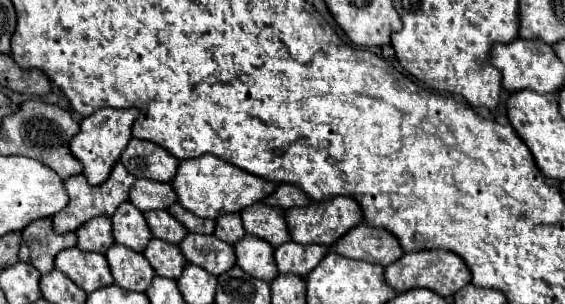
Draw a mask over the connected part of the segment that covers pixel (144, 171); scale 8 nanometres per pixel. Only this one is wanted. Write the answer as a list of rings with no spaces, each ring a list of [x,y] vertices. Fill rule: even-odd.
[[[132,139],[128,143],[120,161],[126,165],[126,169],[134,177],[148,177],[148,179],[154,179],[154,181],[172,181],[174,175],[176,175],[176,169],[178,169],[178,159],[174,155],[164,151],[160,145],[154,145],[150,141],[140,141],[140,139]]]

